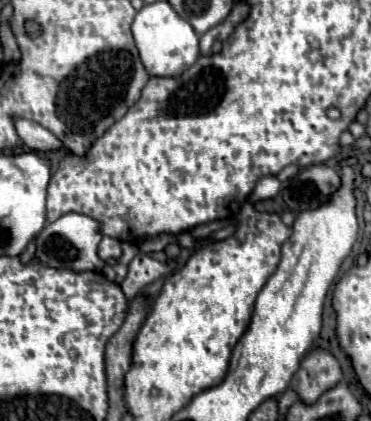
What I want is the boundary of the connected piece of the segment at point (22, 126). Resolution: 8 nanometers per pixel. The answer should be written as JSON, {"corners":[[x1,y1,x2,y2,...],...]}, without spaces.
{"corners":[[18,118,16,130,18,130,18,136,22,138,22,142,34,152,54,152,54,150,62,148,62,142,50,130,42,128,36,122]]}

